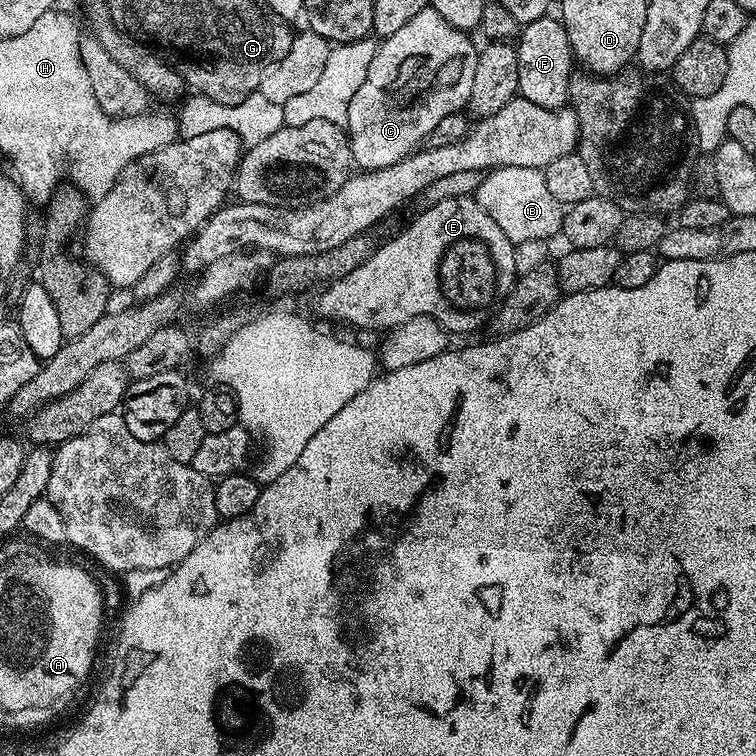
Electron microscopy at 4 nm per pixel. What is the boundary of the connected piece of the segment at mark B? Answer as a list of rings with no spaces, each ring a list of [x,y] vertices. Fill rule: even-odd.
[[[506,166],[493,168],[481,179],[476,187],[474,198],[494,222],[498,222],[502,234],[510,238],[513,245],[527,240],[551,241],[552,236],[559,237],[564,226],[565,209],[552,197],[546,187],[546,178],[539,168],[526,166]]]

